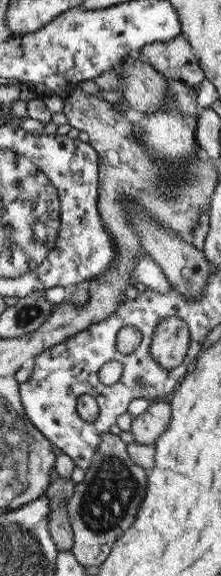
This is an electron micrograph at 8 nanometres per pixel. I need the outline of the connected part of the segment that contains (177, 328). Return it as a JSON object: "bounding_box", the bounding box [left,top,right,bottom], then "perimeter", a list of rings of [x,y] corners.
{"bounding_box":[149,316,190,370],"perimeter":[[[167,316],[157,324],[149,351],[160,366],[171,370],[183,363],[190,342],[189,326],[179,316]]]}

